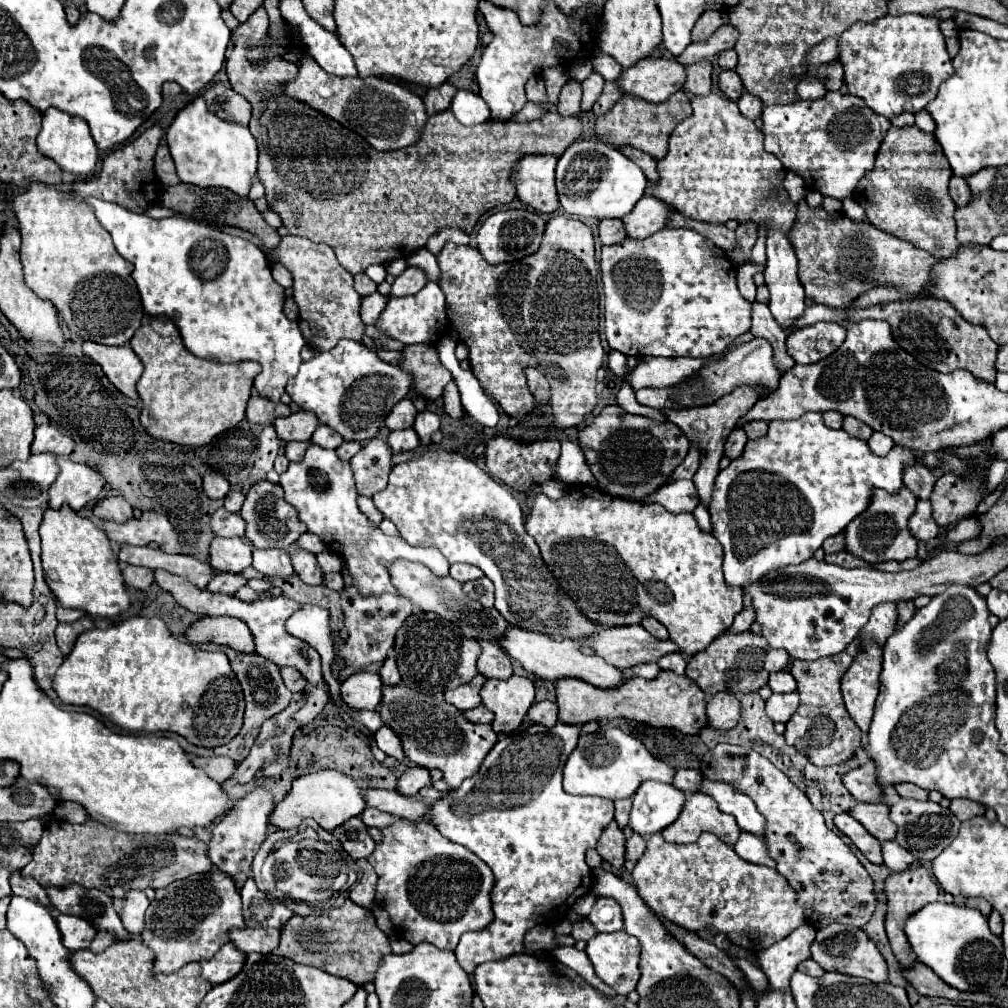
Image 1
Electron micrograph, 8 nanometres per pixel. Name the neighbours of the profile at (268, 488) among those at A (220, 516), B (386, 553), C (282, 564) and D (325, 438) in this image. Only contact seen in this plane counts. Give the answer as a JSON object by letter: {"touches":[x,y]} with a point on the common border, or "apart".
{"A":{"touches":[244,523]},"B":{"touches":[292,505]},"C":{"touches":[270,548]},"D":"apart"}

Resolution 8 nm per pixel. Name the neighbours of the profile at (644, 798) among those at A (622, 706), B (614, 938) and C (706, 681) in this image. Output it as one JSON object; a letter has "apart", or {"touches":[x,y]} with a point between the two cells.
{"A":"apart","B":"apart","C":"apart"}

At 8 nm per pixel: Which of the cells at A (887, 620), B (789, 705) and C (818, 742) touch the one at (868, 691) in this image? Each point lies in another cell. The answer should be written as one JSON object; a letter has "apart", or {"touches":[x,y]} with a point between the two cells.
{"A":{"touches":[871,638]},"B":"apart","C":{"touches":[841,693]}}

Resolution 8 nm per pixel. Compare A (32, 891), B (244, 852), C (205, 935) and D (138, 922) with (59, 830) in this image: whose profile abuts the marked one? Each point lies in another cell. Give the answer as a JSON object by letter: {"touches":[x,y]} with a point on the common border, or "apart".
{"A":{"touches":[33,880]},"B":{"touches":[208,856]},"C":{"touches":[184,878]},"D":{"touches":[127,893]}}

